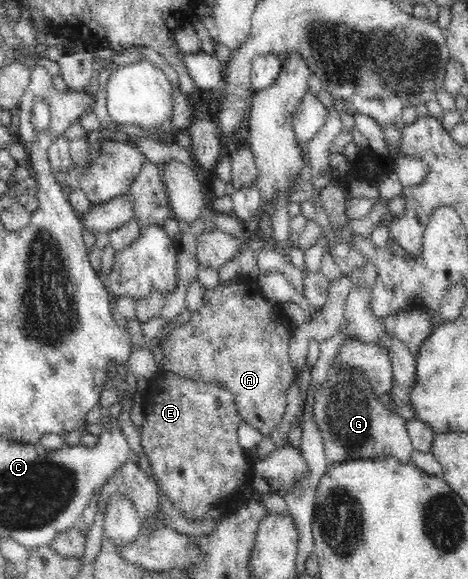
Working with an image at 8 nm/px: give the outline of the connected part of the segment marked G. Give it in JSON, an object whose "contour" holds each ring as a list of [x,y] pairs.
{"contour":[[[330,366],[326,382],[314,396],[314,422],[323,439],[323,454],[330,465],[384,456],[406,462],[414,452],[405,418],[397,411],[387,410],[373,391],[369,376],[352,367]]]}

